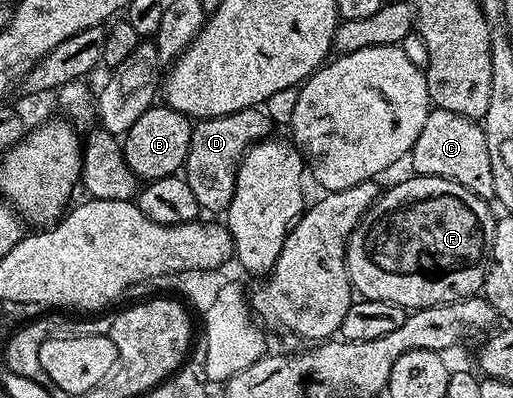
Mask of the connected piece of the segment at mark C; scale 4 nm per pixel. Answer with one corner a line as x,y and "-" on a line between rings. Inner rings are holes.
432,109
425,120
425,128
421,128
421,136
417,136
413,144
410,162
416,175
453,180
477,196
488,200
495,197
489,140
485,140
483,127
476,119
457,116
457,112

